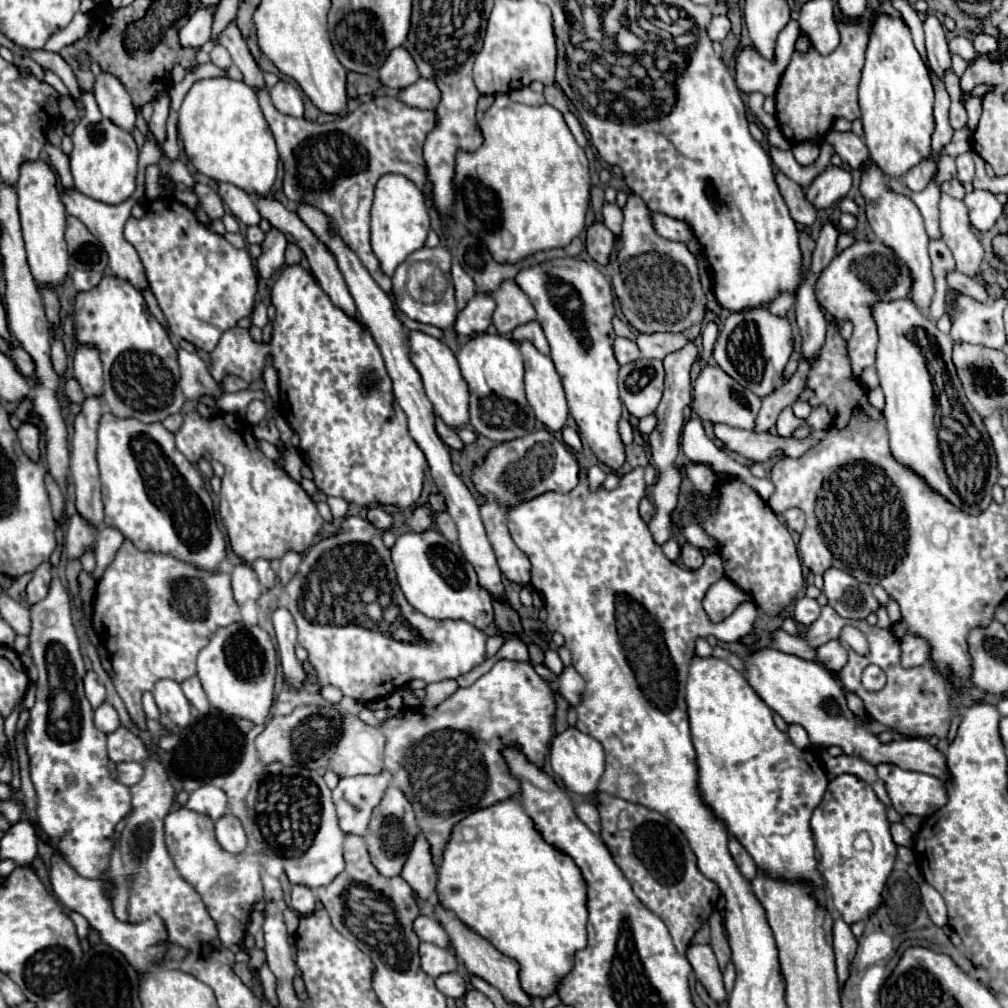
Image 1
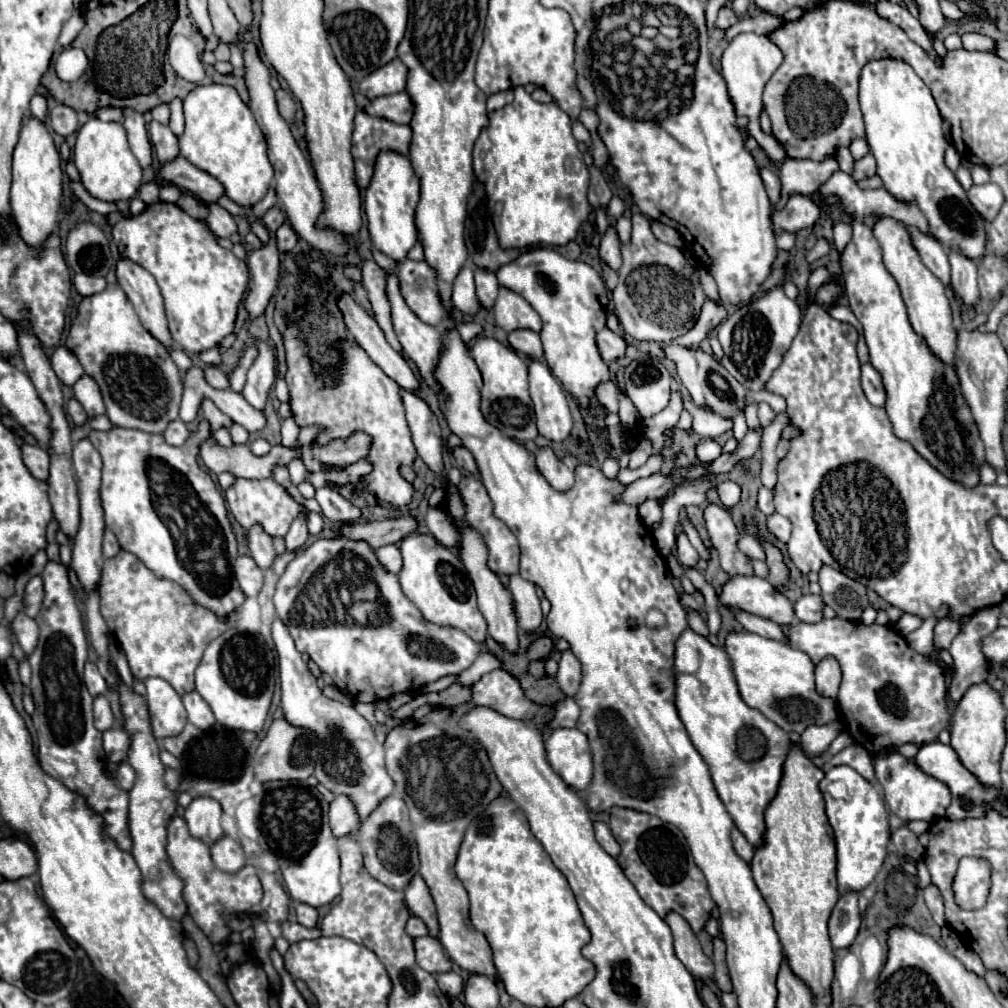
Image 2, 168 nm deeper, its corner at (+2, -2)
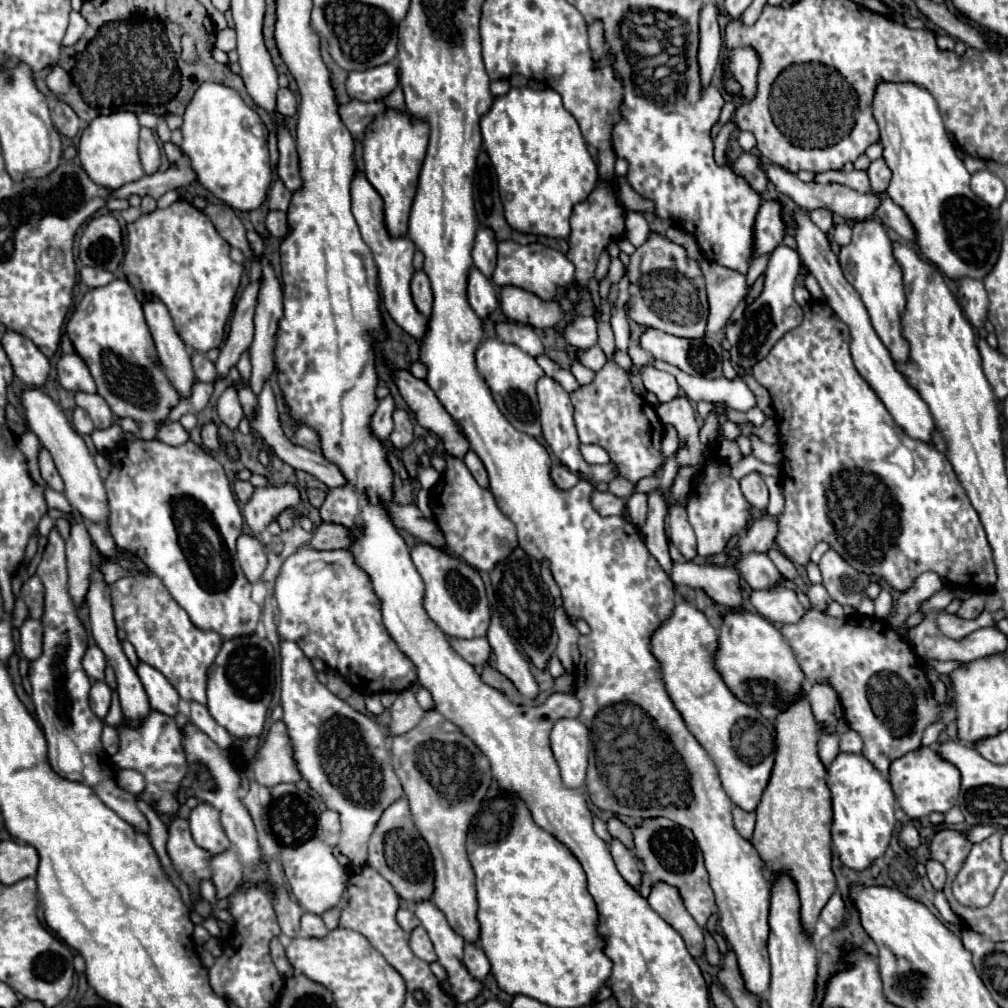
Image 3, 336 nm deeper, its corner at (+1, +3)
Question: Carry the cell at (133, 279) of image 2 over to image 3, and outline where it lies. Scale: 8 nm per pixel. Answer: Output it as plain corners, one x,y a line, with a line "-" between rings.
144,301
144,315
156,345
160,365
164,367
168,381
180,393
182,399
188,399
196,383
188,347
178,337
172,317
160,301

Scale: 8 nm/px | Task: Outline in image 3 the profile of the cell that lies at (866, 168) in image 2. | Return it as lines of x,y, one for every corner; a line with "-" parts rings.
884,159
872,161
868,175
870,175
870,183
872,183
874,191
886,191
888,183
892,179
892,171
888,171
888,165
884,163

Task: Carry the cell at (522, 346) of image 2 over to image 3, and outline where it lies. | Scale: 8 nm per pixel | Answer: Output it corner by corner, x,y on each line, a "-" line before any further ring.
506,321
506,323
496,323
494,331
496,331
496,337
498,337
500,341
518,345
522,351
526,351
526,353
532,355
532,357
544,353
544,345
542,345
540,337
538,337
538,335
534,333
534,329
528,327
528,325
520,325
520,323

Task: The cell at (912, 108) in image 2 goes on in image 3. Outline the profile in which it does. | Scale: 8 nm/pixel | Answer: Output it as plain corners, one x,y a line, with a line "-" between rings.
880,83
874,117
880,125
884,161
892,169
888,195
910,219
922,257
952,281
962,277
982,281
1000,257
1000,213
972,193
970,173
956,155
934,97
914,83

